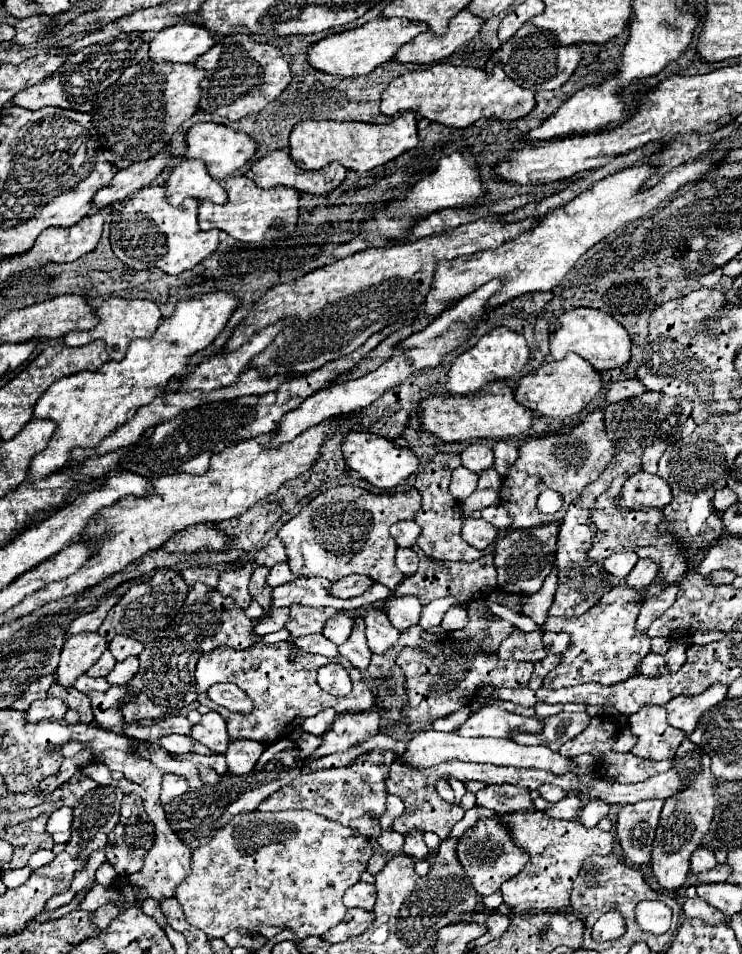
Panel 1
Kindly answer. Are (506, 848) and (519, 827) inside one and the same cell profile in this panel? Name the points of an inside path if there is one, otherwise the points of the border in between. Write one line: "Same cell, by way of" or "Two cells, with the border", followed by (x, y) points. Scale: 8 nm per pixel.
Two cells, with the border (500, 817), (509, 826), (514, 843), (530, 856), (530, 860), (522, 869), (521, 874), (503, 883), (500, 890)

